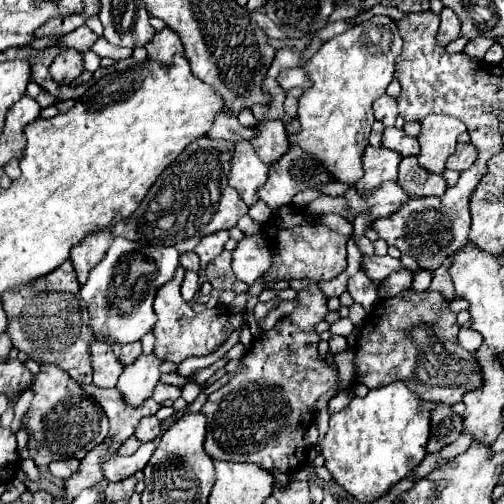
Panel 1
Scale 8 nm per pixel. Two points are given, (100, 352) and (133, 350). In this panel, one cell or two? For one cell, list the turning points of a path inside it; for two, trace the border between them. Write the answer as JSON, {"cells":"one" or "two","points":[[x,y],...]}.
{"cells":"two","points":[[112,345],[113,352],[115,353],[117,360],[119,360],[119,362],[124,367]]}

